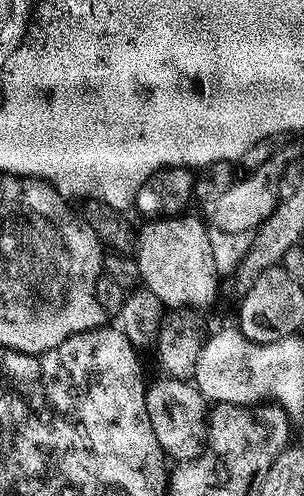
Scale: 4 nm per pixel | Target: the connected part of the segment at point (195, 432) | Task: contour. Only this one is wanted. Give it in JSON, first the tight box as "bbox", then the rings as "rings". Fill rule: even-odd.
{"bbox":[144,378,208,462],"rings":[[[164,378],[161,384],[156,384],[144,393],[144,405],[150,414],[150,426],[154,426],[154,438],[158,438],[158,446],[165,457],[176,459],[176,462],[196,462],[204,455],[208,438],[208,416],[206,415],[206,401],[196,389],[195,383],[187,380]]]}

